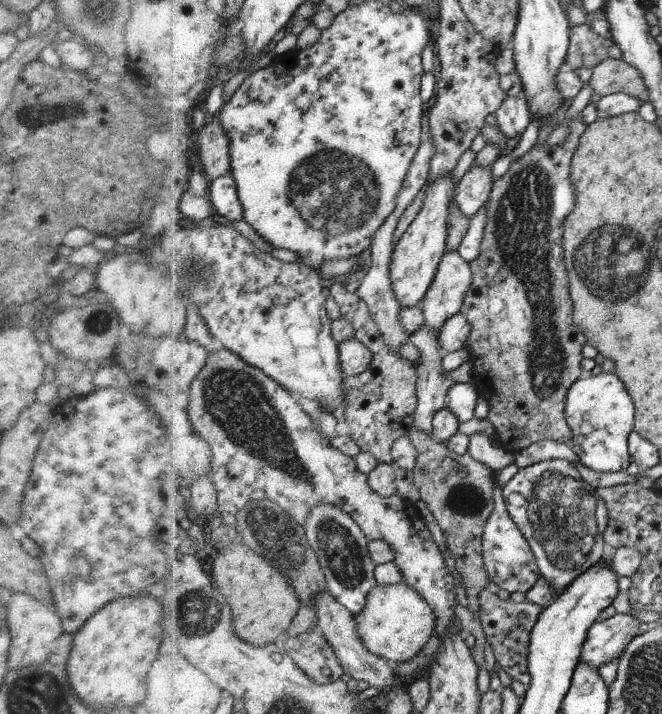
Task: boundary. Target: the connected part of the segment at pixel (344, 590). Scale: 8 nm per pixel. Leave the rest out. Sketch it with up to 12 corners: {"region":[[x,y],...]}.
{"region":[[318,504],[305,528],[332,594],[356,616],[380,585],[371,541]]}

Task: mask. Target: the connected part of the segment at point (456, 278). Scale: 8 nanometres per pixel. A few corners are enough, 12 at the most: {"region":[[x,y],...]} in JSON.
{"region":[[447,252],[420,304],[424,326],[440,330],[460,312],[469,263]]}

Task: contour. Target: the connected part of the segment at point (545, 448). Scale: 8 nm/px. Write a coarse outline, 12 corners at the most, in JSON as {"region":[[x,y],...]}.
{"region":[[547,439],[514,452],[518,469],[578,456],[566,444]]}

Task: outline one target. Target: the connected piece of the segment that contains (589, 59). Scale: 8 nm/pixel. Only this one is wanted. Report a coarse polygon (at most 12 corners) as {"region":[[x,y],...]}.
{"region":[[589,20],[572,26],[567,71],[594,69],[621,59],[613,40],[592,30]]}

